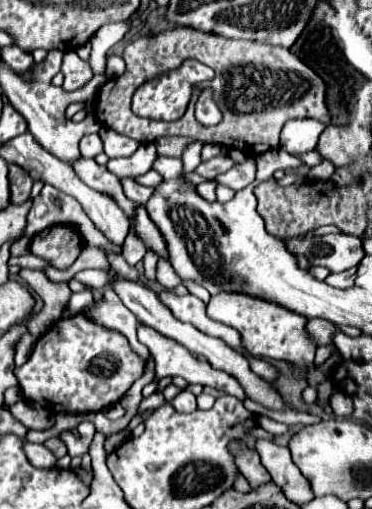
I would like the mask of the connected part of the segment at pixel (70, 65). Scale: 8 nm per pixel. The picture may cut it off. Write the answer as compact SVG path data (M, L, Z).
M74 51L64 53L64 63L62 63L62 73L64 73L64 89L74 91L84 87L92 79L92 71L88 61L80 59Z

